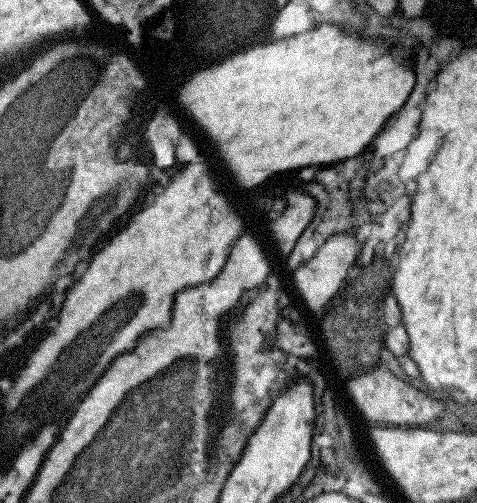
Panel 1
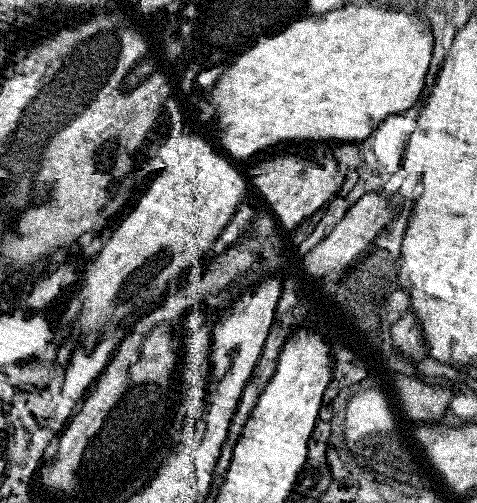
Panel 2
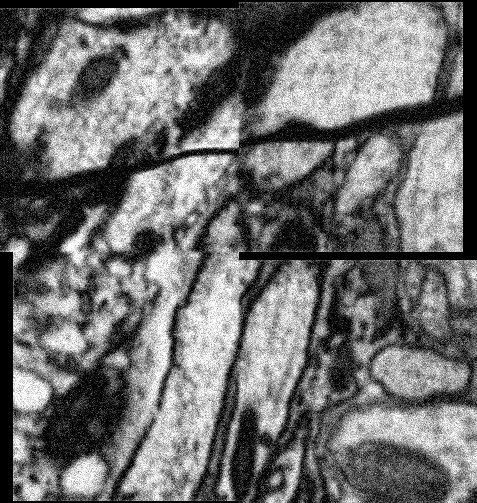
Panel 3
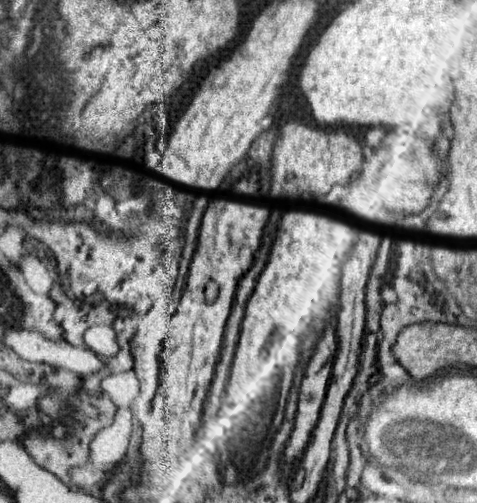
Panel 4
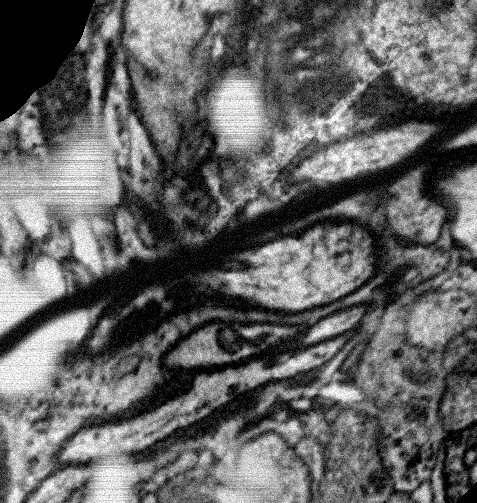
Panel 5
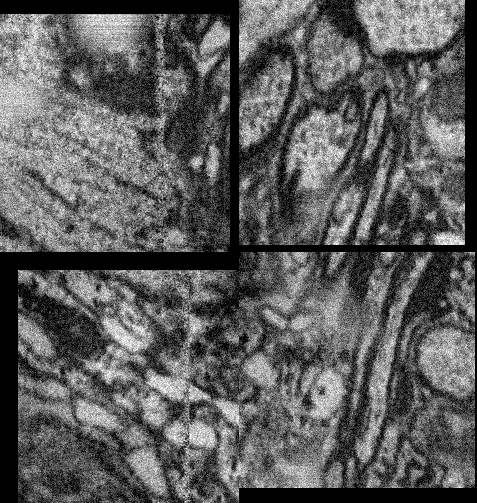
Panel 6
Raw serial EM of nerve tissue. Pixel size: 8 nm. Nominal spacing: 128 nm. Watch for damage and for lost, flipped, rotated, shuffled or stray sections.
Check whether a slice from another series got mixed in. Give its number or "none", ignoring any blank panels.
none

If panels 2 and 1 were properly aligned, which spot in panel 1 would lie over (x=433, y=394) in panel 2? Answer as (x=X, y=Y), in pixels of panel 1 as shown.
(x=437, y=394)

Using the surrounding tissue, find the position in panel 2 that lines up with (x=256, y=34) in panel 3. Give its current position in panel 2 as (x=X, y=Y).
(x=244, y=25)

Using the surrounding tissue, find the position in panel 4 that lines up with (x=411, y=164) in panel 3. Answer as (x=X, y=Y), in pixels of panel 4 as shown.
(x=427, y=205)

